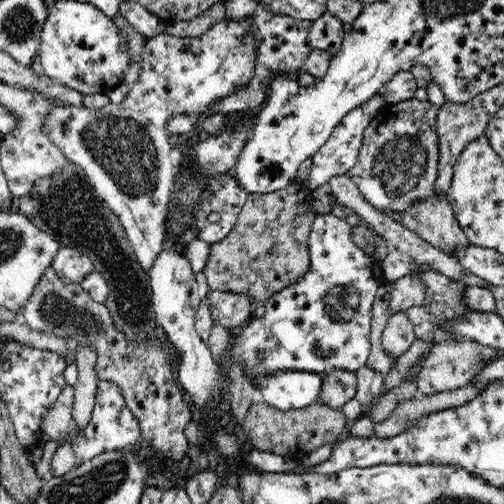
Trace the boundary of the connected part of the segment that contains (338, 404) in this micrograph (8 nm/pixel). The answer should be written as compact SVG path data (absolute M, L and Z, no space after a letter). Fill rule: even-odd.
M335 370L323 373L317 402L328 408L341 409L356 396L358 379L354 371Z

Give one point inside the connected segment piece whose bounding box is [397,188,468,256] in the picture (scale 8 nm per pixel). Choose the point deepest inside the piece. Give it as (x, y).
(431, 217)

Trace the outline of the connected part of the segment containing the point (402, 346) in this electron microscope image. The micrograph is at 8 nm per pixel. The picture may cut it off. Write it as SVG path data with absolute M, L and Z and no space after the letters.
M402 309L392 311L382 332L384 349L397 358L412 346L415 339L414 322L409 318L407 311Z

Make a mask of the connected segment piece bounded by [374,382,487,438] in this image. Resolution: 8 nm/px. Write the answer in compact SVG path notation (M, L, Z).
M484 382L484 384L478 384L478 386L468 385L433 395L419 394L412 399L404 399L396 405L396 408L386 420L375 423L374 436L378 438L396 436L414 426L420 418L427 414L464 404L474 398L476 393L479 393L486 385L487 382Z

